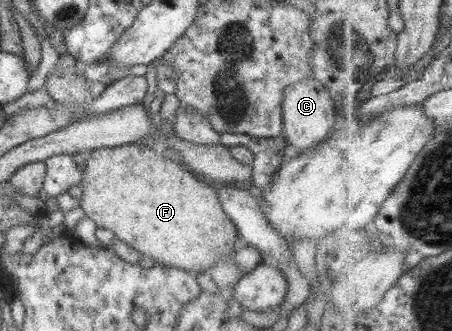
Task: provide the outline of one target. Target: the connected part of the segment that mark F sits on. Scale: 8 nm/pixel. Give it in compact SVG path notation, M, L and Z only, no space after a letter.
M141 142L95 148L88 153L79 182L82 190L79 207L97 227L111 230L116 239L123 240L142 257L150 256L158 265L173 266L195 277L198 272L207 272L218 259L237 250L236 227L224 214L214 184L182 168L170 154L157 153Z

